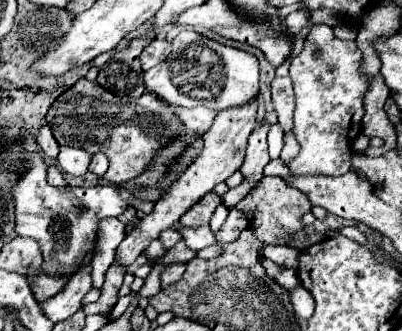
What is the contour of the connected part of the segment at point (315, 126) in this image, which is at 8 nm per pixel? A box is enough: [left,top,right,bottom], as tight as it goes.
[288,24,368,176]

